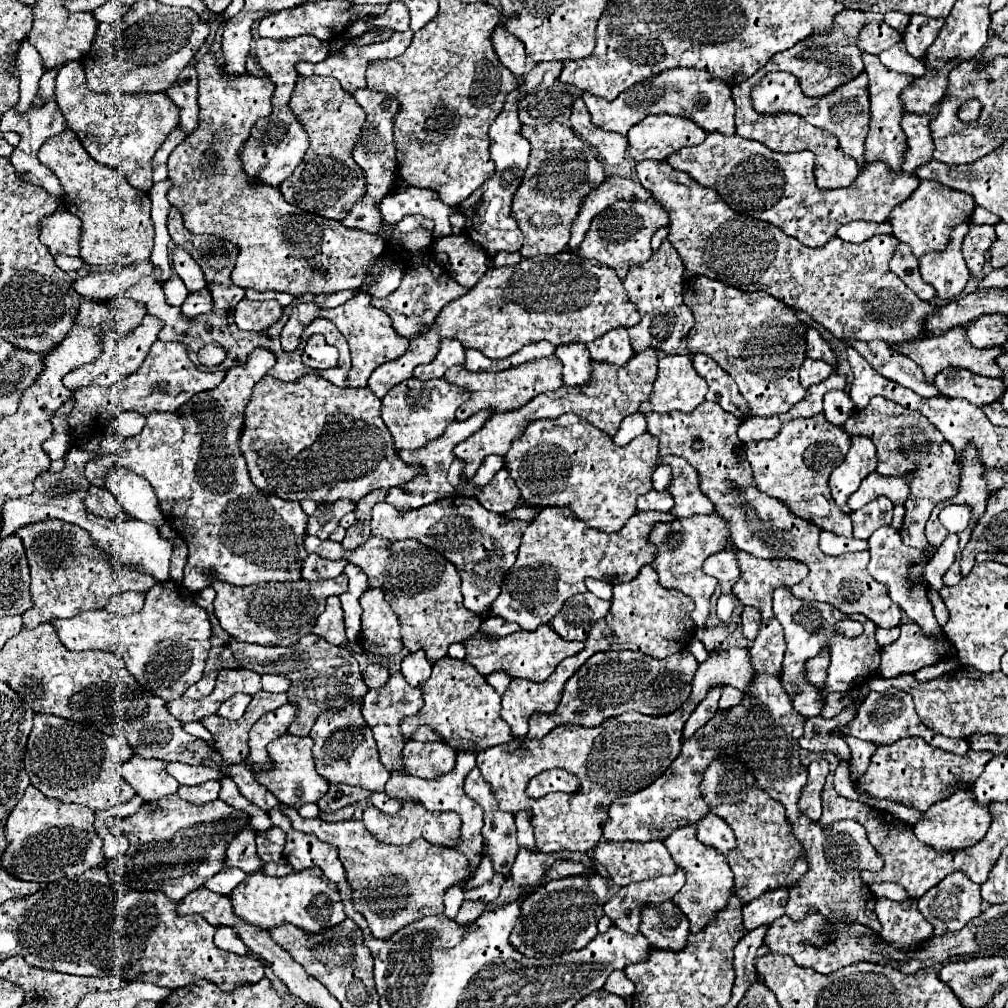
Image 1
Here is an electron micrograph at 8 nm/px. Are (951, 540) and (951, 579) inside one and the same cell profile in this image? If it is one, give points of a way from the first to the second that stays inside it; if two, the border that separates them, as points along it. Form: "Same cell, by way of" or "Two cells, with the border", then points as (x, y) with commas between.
Two cells, with the border (945, 586), (943, 582), (944, 573), (946, 573), (946, 571), (950, 568), (950, 565), (954, 563), (955, 558), (959, 555)

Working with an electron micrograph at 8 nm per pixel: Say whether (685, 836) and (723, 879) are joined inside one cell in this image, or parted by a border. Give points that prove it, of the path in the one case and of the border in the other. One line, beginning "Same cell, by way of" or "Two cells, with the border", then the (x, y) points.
Same cell, by way of (698, 859)

